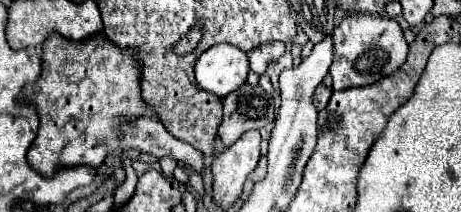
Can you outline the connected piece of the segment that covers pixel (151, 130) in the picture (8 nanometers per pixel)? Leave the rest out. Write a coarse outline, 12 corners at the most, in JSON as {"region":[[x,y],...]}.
{"region":[[104,35],[42,45],[18,99],[36,107],[42,177],[114,149],[202,153],[140,97],[132,53]]}

